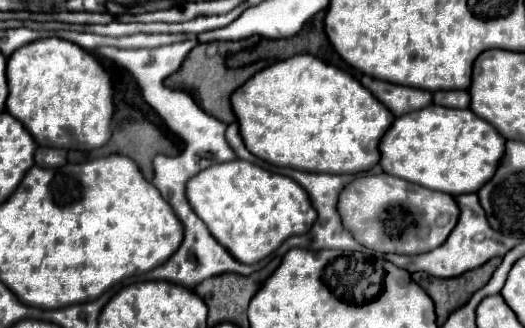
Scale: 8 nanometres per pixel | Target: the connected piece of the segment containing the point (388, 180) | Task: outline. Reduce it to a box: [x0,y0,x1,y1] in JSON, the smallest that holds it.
[337,174,459,256]

